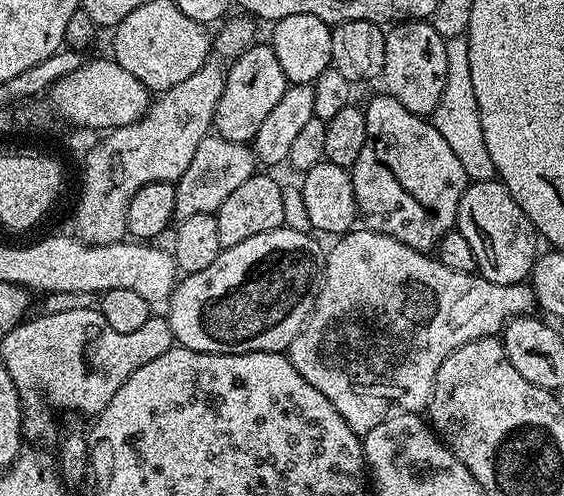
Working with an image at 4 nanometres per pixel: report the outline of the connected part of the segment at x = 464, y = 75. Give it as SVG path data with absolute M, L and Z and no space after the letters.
M459 35L446 42L446 89L442 89L442 97L432 110L430 122L442 133L442 138L450 149L454 149L454 157L462 161L462 169L466 169L469 180L481 183L487 179L496 179L494 160L486 149L486 137L482 137L482 117L478 109L478 97L474 97L474 81L470 77L470 49L465 36Z

